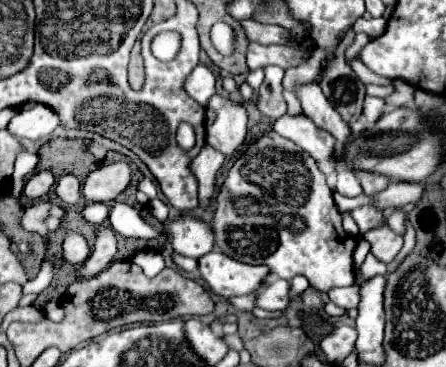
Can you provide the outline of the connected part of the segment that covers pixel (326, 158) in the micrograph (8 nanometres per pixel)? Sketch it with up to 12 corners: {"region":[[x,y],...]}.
{"region":[[284,114],[272,128],[318,162],[324,174],[336,170],[334,136],[308,116]]}

